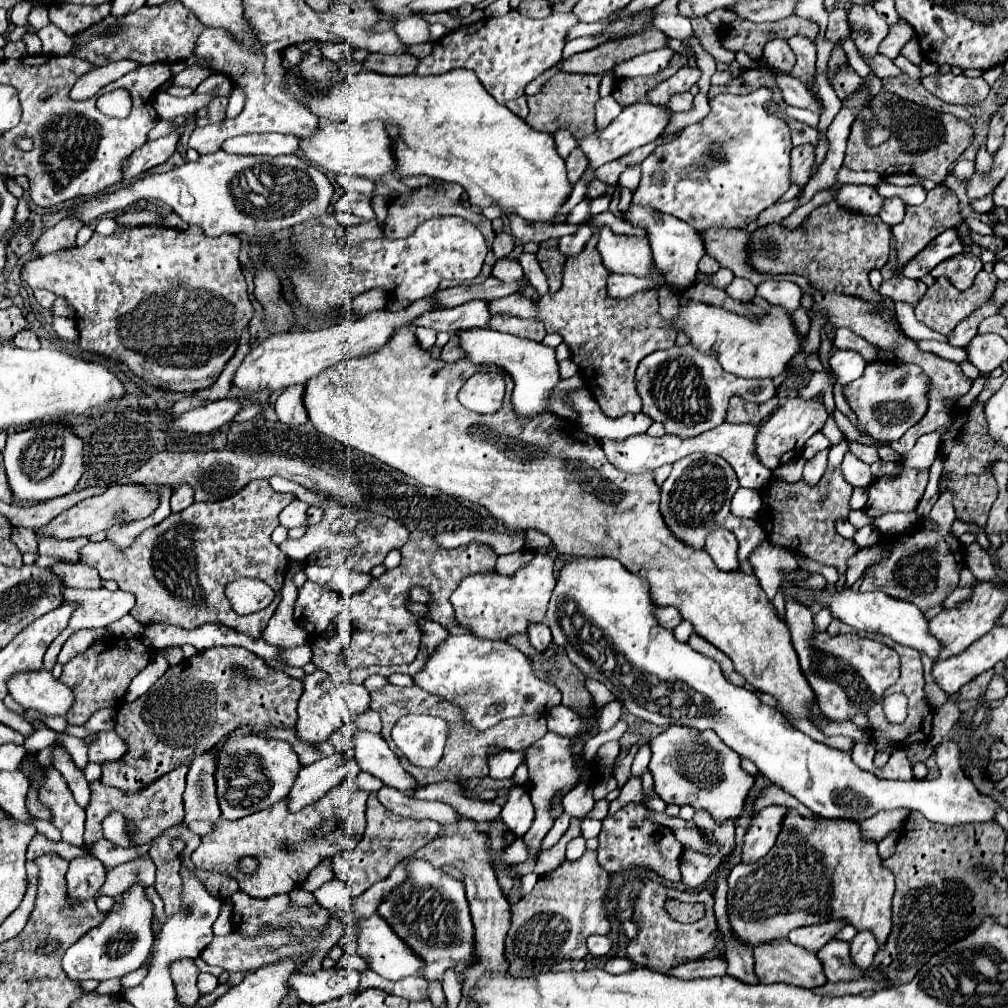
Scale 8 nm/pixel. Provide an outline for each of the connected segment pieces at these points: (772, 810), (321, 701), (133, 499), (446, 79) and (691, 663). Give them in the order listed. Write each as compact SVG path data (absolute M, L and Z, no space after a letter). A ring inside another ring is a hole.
M768 806L754 816L752 826L744 836L742 862L756 862L770 852L782 830L782 820L786 814L788 812L782 806Z
M316 670L304 676L304 694L298 700L298 736L310 744L324 742L340 724L340 716L330 702L330 678Z
M116 484L116 486L110 486L104 494L86 498L86 500L78 502L76 506L64 510L48 526L36 530L36 534L42 536L42 534L50 532L50 536L56 536L56 538L90 536L94 532L108 530L108 528L112 528L118 522L134 522L134 520L150 516L158 508L158 504L160 504L158 500L160 500L160 494L154 492L152 488L144 486L144 484Z
M294 70L288 72L288 82L294 92L298 92L298 98L304 100L310 110L316 112L320 118L336 120L336 122L370 122L380 120L386 124L390 134L394 138L400 138L408 134L408 154L396 154L396 166L394 174L396 178L408 178L408 176L430 176L444 182L456 182L460 184L468 196L472 198L472 206L486 208L486 206L500 206L504 216L508 210L516 210L526 220L546 220L552 222L552 216L558 212L558 208L568 200L570 184L566 178L566 166L564 160L558 156L554 148L554 140L546 132L532 130L524 124L522 118L512 114L506 106L498 104L486 88L480 84L474 72L466 70L454 70L440 76L384 76L378 72L360 72L352 76L348 82L338 84L336 88L328 90L328 94L314 96L312 92L304 90L302 82L294 76Z
M576 558L560 570L560 578L546 612L546 624L552 630L554 644L566 648L568 658L582 670L582 674L602 682L638 720L646 720L656 726L684 724L698 730L714 730L728 748L740 754L740 758L752 760L772 784L792 794L820 818L864 822L880 810L904 808L918 810L924 814L924 818L948 826L994 820L998 804L990 796L982 796L964 776L958 764L960 748L954 740L946 738L934 749L940 771L938 780L900 782L878 778L876 774L858 768L852 762L850 752L812 740L810 736L792 728L780 710L766 706L746 688L730 684L712 658L692 650L684 642L678 642L672 630L662 628L654 610L656 604L650 596L650 584L628 572L618 560ZM610 654L614 654L616 660L622 658L644 674L656 676L660 682L682 682L694 692L702 694L706 700L704 714L674 720L672 716L662 716L660 712L646 712L646 708L638 704L630 692L618 690L604 674Z

